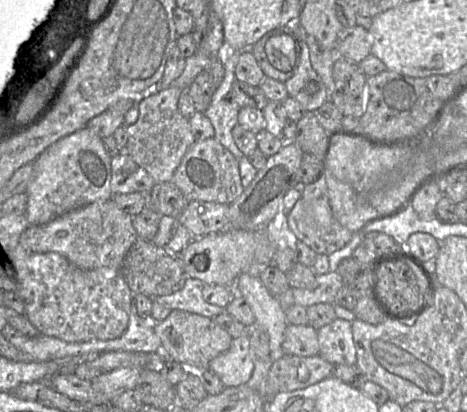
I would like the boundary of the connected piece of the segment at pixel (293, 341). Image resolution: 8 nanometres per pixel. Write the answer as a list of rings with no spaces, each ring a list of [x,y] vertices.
[[[288,324],[282,348],[285,355],[304,357],[319,355],[318,330],[309,324]]]

